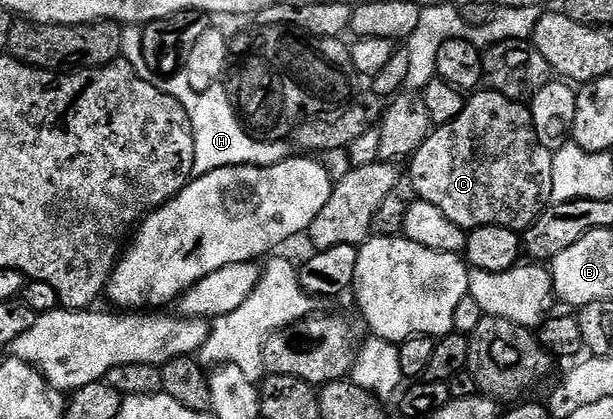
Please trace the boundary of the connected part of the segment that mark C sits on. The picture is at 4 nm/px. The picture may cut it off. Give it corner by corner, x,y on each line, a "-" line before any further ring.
478,90
467,99
460,118
439,124
422,145
409,157
408,179
413,195
424,202
432,202
456,226
467,230
480,226
504,226
525,230
551,203
552,162
554,152
540,142
532,114
525,103
509,100
504,94

